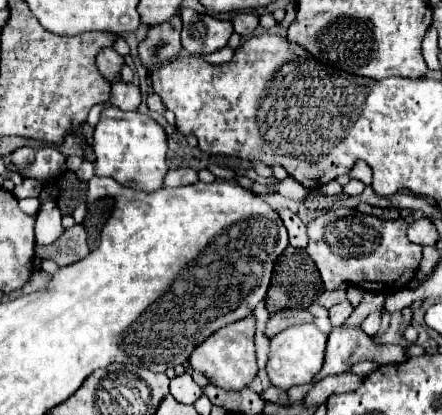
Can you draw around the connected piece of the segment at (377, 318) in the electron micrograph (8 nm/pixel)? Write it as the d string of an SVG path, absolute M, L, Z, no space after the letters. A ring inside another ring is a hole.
M377 310L377 312L371 312L371 314L365 318L365 322L361 324L361 328L363 328L365 334L373 336L373 334L379 330L379 326L381 326L381 314L383 314L383 310Z

